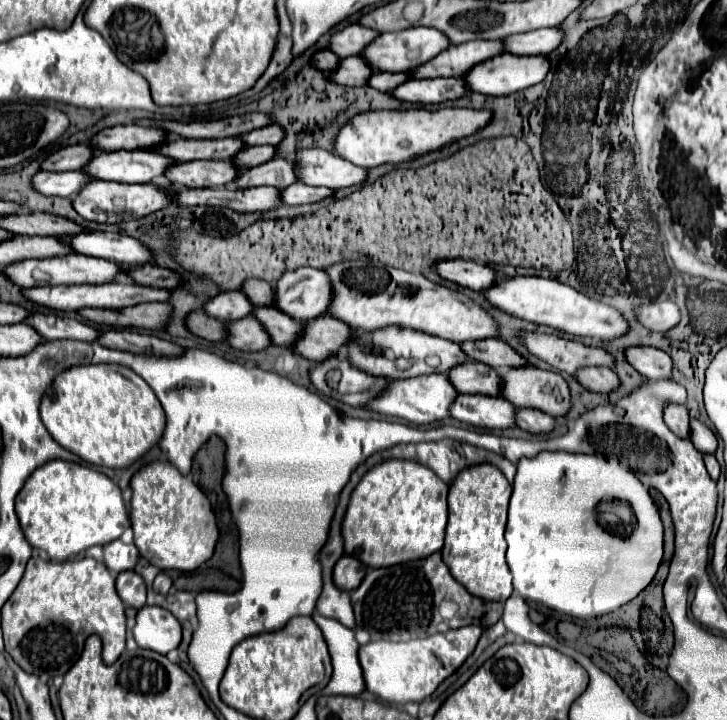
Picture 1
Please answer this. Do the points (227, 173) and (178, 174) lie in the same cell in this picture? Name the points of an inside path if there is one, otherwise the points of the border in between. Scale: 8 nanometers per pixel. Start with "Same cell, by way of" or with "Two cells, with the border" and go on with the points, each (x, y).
Same cell, by way of (224, 168)

